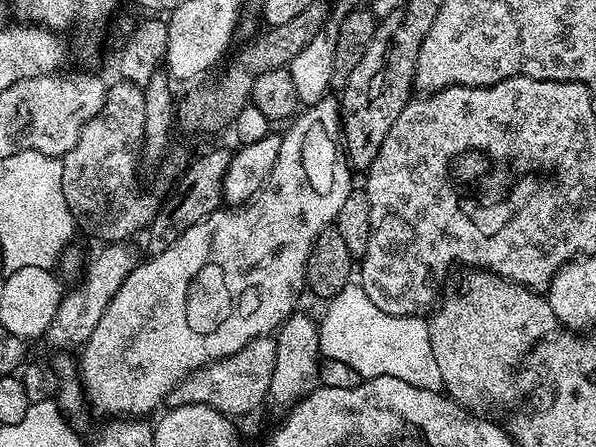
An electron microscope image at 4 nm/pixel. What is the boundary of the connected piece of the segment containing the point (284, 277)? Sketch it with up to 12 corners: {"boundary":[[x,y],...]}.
{"boundary":[[341,104],[148,255],[82,345],[107,418],[271,336],[353,191]]}

